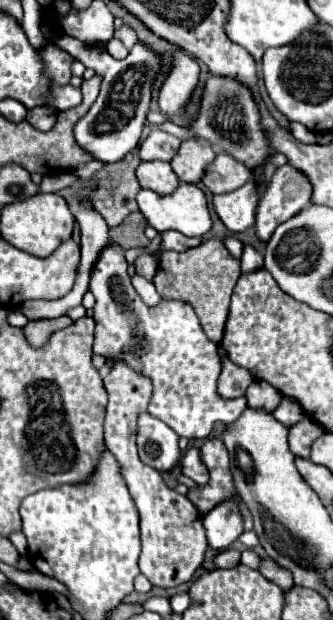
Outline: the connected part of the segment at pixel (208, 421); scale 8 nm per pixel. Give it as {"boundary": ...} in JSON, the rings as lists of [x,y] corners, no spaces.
{"boundary":[[[108,245],[92,271],[90,291],[96,297],[92,315],[96,323],[92,351],[110,361],[108,367],[124,361],[136,373],[150,377],[154,393],[148,411],[154,417],[160,417],[180,437],[204,439],[210,433],[208,427],[216,421],[236,421],[246,409],[246,399],[224,401],[218,397],[216,381],[222,369],[218,345],[204,335],[192,305],[186,301],[162,299],[156,307],[148,307],[138,299],[126,267],[124,249]]]}

